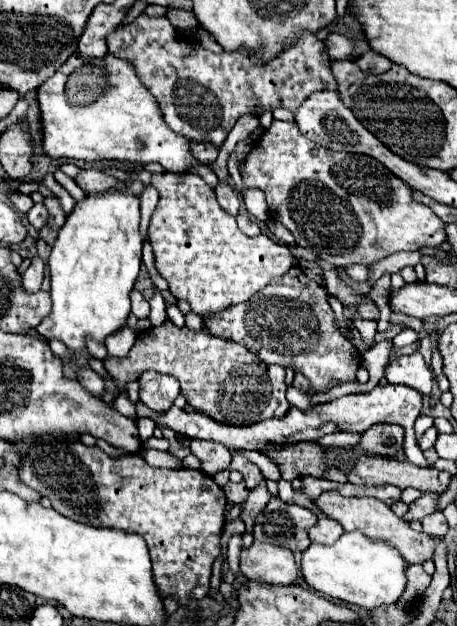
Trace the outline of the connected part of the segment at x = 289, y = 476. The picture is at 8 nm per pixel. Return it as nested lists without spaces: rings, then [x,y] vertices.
[[[298,442],[284,448],[268,448],[264,450],[266,456],[280,464],[280,472],[284,480],[294,480],[300,476],[314,476],[320,478],[326,468],[326,452],[328,448],[318,446],[314,442]]]

